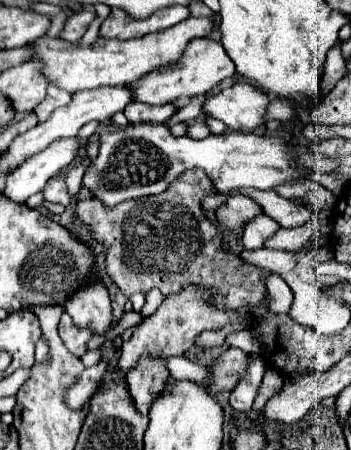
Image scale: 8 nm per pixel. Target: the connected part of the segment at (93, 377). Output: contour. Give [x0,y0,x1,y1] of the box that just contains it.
[65,361,107,409]

